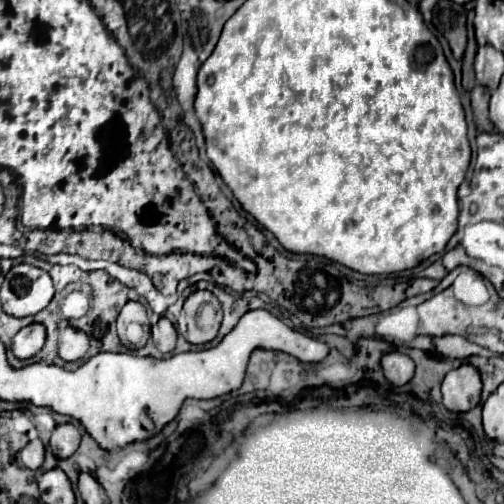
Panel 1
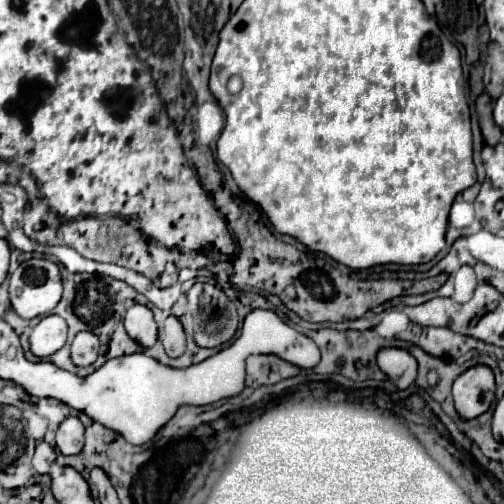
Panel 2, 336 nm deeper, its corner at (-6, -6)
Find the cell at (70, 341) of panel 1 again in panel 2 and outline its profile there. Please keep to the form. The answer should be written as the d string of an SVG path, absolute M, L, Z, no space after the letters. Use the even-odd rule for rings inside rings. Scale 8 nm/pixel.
M80 331L72 341L72 361L78 367L88 367L98 357L98 339L90 331Z

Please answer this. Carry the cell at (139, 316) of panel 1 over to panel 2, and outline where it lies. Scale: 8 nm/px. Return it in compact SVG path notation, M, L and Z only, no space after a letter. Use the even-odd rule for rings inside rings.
M132 305L124 319L126 333L142 347L152 347L156 343L156 321L146 305Z

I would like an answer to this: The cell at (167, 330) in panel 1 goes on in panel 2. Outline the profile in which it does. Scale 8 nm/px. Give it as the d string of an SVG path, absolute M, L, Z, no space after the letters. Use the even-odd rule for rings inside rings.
M168 317L164 321L164 335L162 335L164 351L168 357L180 357L186 349L186 337L182 323L176 317Z

